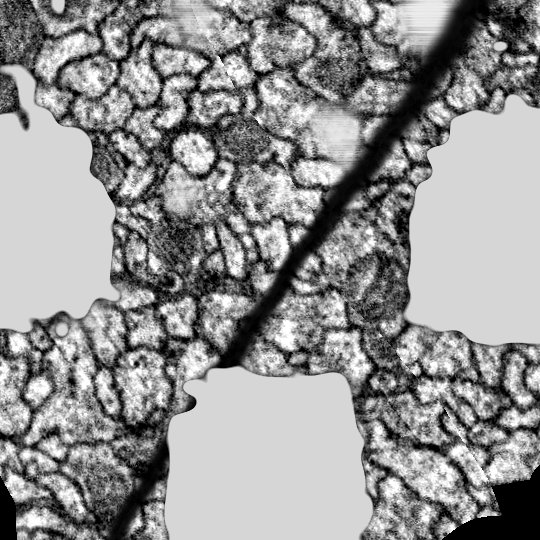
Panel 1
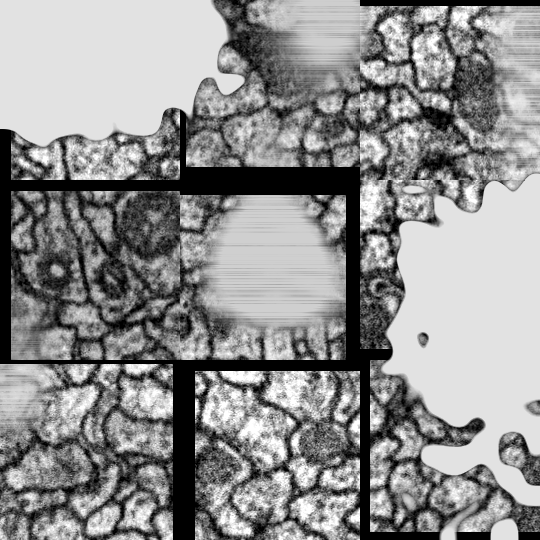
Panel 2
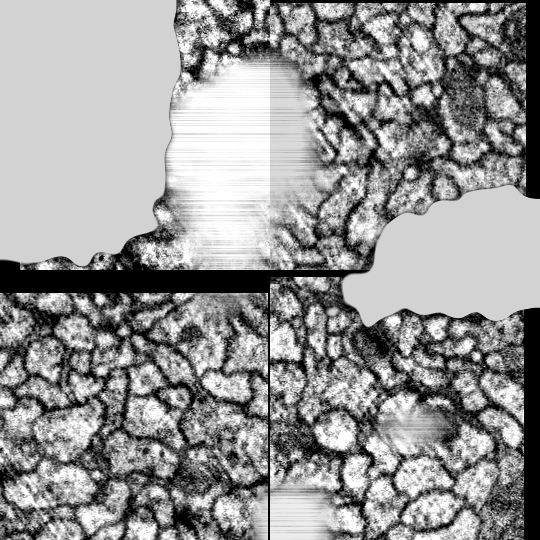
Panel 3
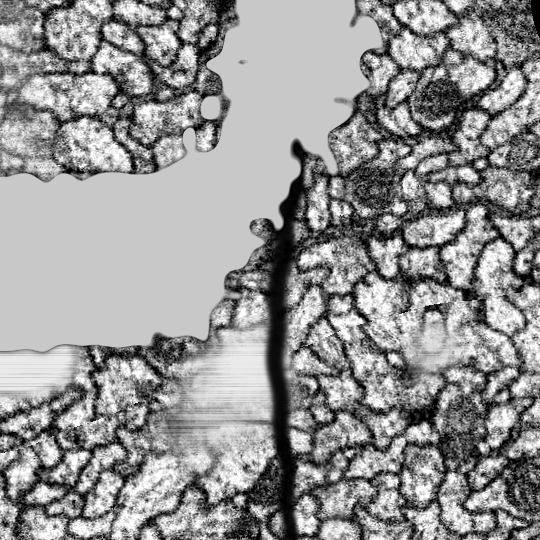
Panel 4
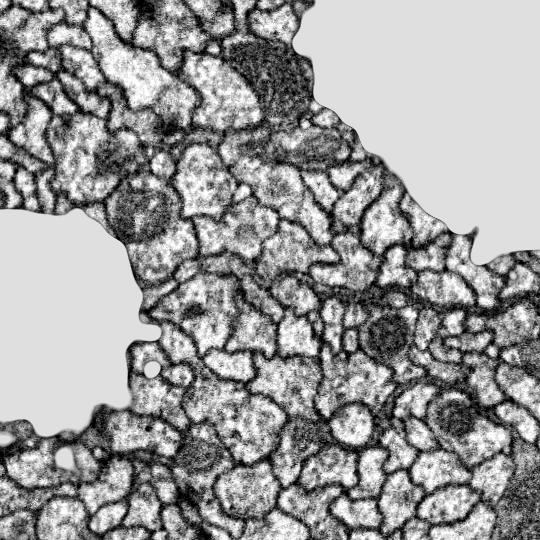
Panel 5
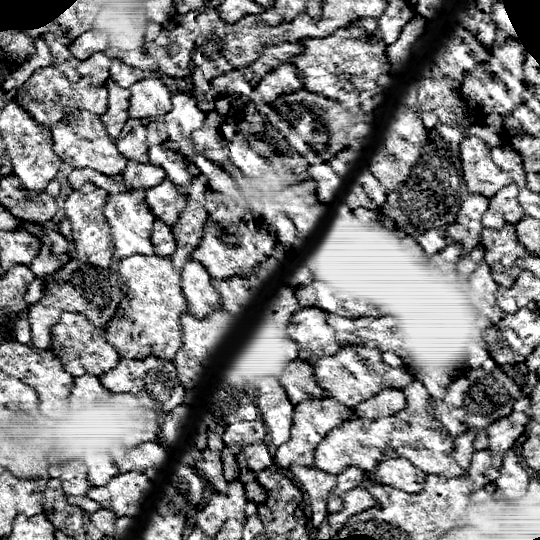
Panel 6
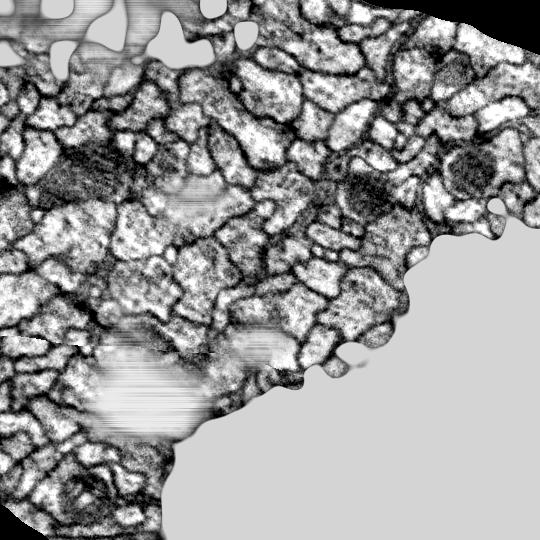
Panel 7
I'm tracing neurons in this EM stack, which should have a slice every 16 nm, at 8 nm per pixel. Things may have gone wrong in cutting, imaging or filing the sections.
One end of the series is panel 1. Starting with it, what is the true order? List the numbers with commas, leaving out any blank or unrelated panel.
1, 2, 7, 6, 4, 3, 5

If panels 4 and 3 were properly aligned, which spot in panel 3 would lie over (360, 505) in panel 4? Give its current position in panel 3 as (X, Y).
(354, 31)

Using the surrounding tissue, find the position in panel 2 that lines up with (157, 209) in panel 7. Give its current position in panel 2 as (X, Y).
(283, 142)

